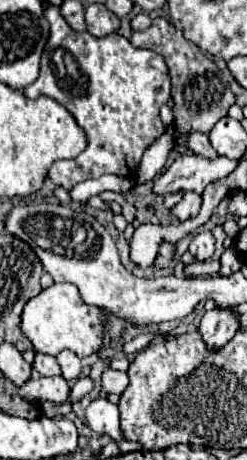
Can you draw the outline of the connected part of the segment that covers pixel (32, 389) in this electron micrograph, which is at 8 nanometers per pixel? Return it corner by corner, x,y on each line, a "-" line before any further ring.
62,376
50,378
30,378
24,386
18,388
18,394
30,402
66,402
70,392
68,382

